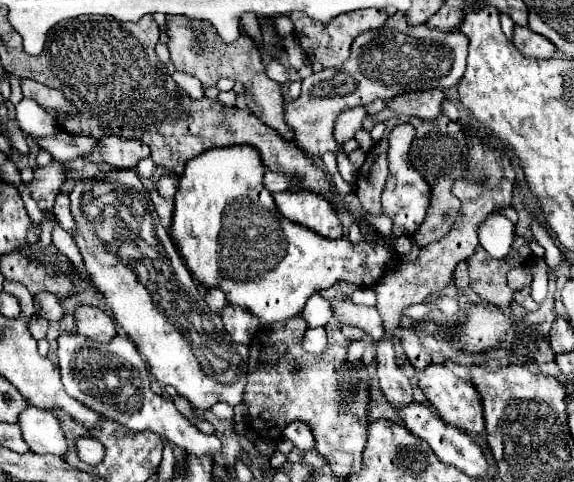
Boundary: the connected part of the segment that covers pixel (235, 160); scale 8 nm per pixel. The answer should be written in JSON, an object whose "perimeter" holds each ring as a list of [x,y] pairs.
{"perimeter":[[[226,147],[194,157],[180,175],[178,191],[174,195],[170,235],[174,237],[174,245],[186,269],[192,273],[198,285],[204,289],[222,289],[228,303],[240,305],[256,315],[260,321],[260,331],[264,331],[272,323],[296,317],[314,291],[328,289],[336,281],[356,283],[358,287],[370,287],[372,283],[380,281],[382,269],[394,253],[390,251],[390,237],[386,237],[388,245],[372,247],[372,243],[364,241],[352,245],[348,239],[320,239],[320,235],[312,235],[312,231],[306,231],[306,227],[288,223],[284,217],[280,217],[278,225],[278,211],[272,203],[270,191],[262,185],[262,173],[264,165],[252,147]]]}

